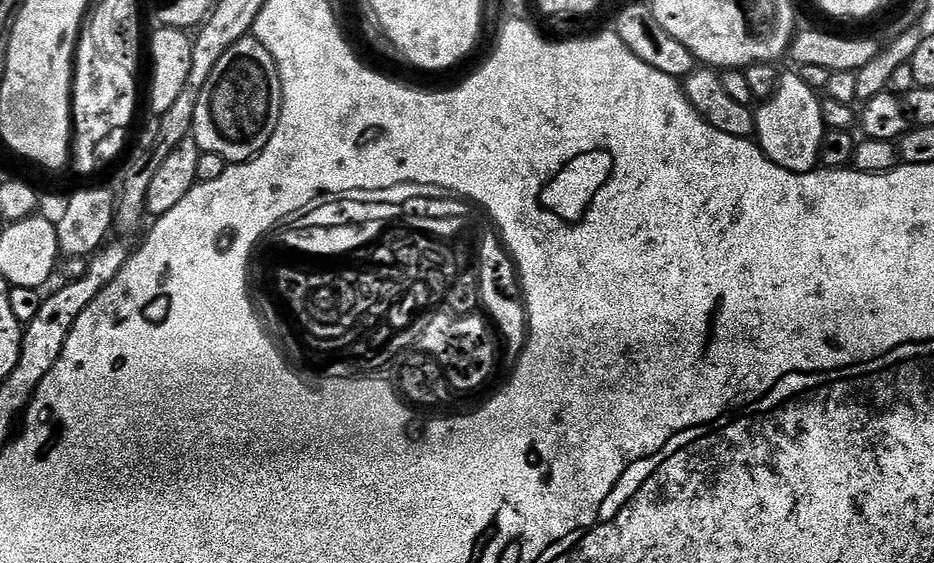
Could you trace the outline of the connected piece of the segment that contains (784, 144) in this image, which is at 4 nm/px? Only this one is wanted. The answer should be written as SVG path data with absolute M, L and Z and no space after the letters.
M785 71L781 75L771 98L755 109L754 140L764 151L766 158L770 158L770 162L791 172L811 172L819 165L818 150L822 146L826 131L822 120L821 101L817 89L807 85L799 71Z

